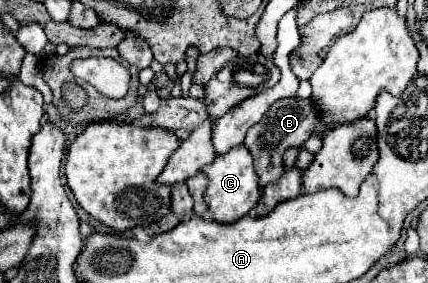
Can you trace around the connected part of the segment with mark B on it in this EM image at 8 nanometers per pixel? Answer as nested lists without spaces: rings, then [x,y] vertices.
[[[287,97],[287,99],[275,101],[269,107],[269,111],[263,115],[263,119],[247,131],[243,145],[253,155],[255,173],[259,177],[259,189],[281,179],[281,175],[285,171],[283,153],[289,147],[295,147],[295,145],[301,145],[303,141],[307,141],[311,135],[311,129],[315,129],[315,109],[311,109],[311,99],[297,101],[295,97]]]

